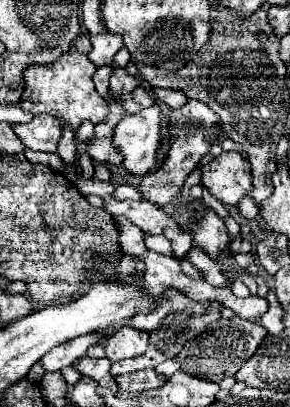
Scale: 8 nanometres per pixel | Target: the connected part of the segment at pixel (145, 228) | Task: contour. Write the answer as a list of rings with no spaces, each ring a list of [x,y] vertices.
[[[113,195],[103,197],[103,209],[113,217],[125,217],[147,235],[165,235],[173,245],[173,257],[183,259],[191,249],[191,235],[183,231],[171,215],[149,201],[117,201]]]

